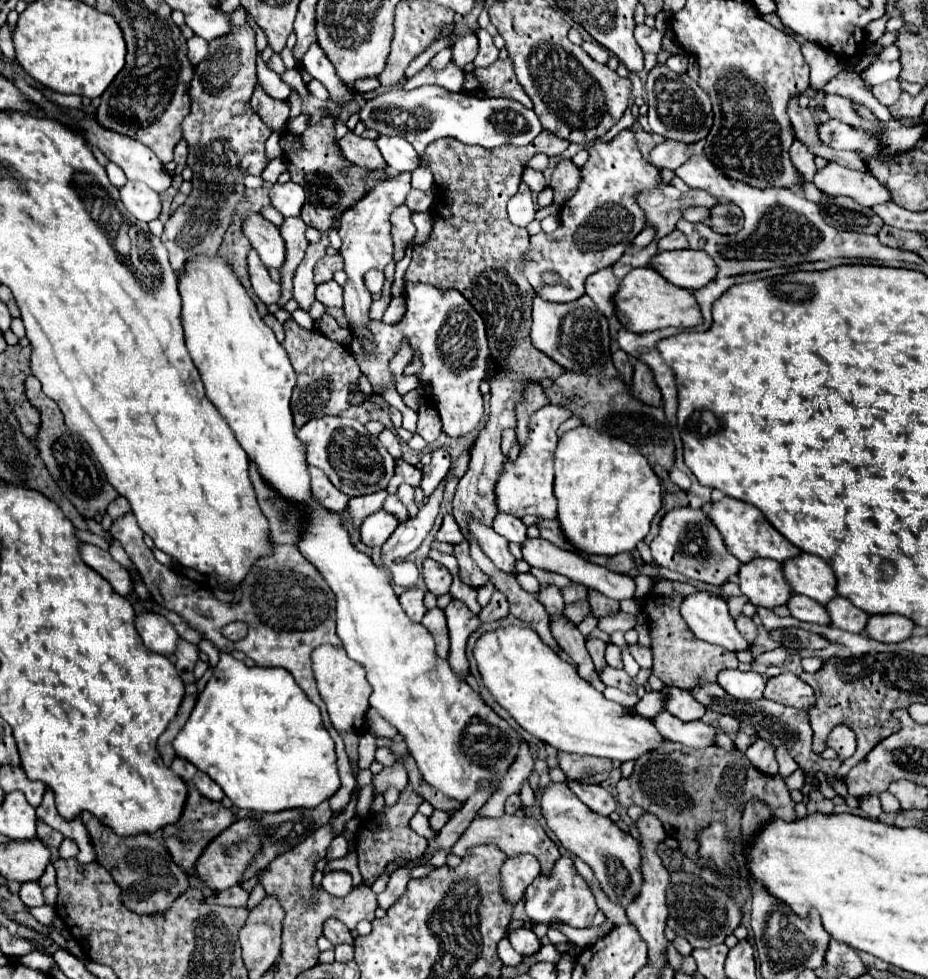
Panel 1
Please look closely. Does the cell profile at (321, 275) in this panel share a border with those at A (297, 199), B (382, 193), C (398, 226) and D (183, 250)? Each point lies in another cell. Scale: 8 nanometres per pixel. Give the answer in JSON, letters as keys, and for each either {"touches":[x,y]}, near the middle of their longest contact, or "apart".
{"A":"apart","B":{"touches":[343,259]},"C":"apart","D":"apart"}

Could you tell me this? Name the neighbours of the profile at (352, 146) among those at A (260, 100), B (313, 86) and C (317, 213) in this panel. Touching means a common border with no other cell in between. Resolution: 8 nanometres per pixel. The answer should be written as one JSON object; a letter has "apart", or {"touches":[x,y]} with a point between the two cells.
{"A":"apart","B":"apart","C":{"touches":[351,161]}}

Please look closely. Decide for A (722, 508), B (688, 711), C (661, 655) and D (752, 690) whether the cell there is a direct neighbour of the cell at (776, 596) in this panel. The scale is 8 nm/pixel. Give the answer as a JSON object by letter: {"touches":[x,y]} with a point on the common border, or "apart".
{"A":{"touches":[763,557]},"B":"apart","C":"apart","D":"apart"}

